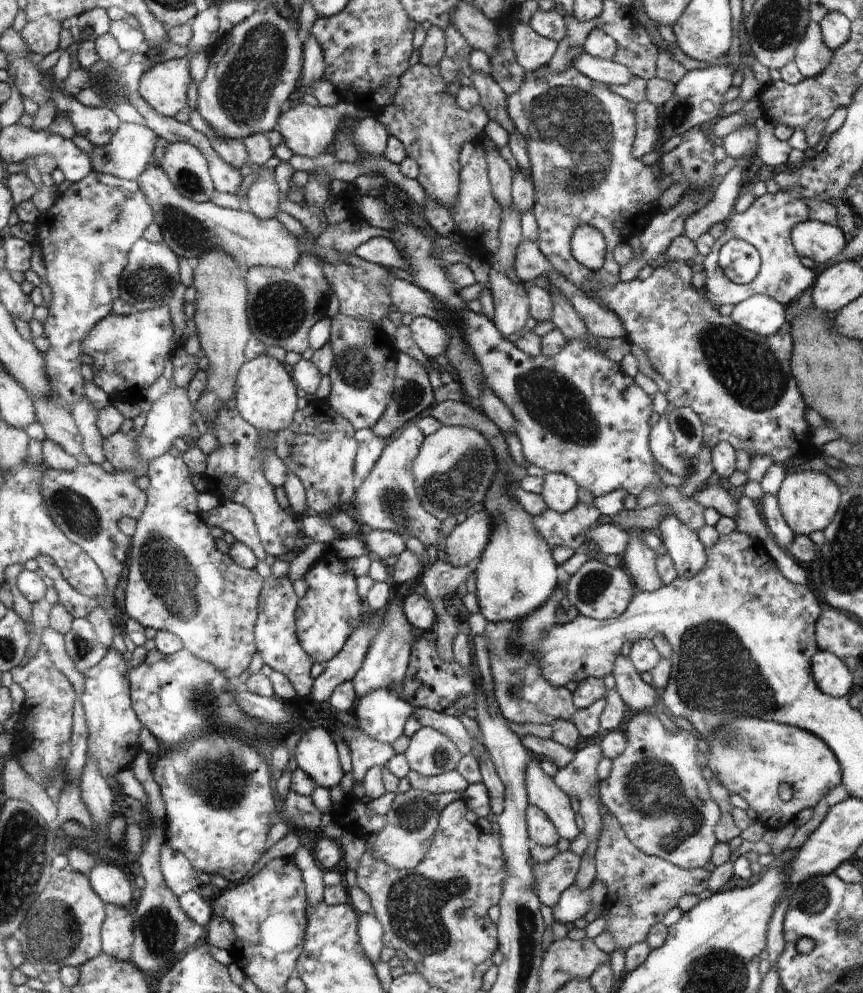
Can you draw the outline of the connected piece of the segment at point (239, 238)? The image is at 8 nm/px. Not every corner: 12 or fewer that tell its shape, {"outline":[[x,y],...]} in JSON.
{"outline":[[153,158],[137,182],[180,257],[243,268],[297,268],[277,219],[198,203]]}

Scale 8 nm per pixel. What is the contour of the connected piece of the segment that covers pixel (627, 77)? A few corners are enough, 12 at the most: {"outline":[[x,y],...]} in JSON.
{"outline":[[580,51],[572,67],[606,85],[626,85],[628,68]]}

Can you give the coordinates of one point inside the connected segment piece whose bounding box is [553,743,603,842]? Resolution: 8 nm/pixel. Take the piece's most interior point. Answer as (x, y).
(580, 779)

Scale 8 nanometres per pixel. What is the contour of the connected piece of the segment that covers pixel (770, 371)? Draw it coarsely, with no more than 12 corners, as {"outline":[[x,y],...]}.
{"outline":[[693,266],[589,290],[703,444],[814,458],[789,327],[722,316]]}

